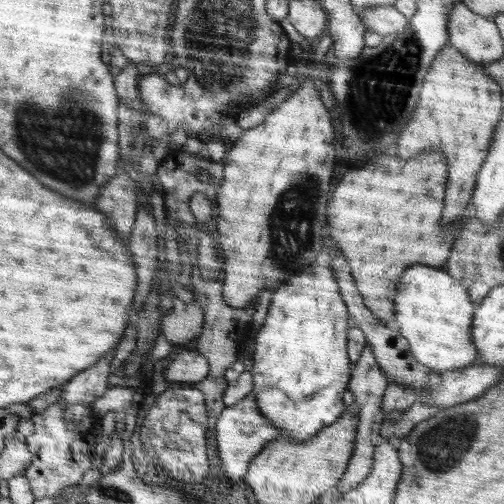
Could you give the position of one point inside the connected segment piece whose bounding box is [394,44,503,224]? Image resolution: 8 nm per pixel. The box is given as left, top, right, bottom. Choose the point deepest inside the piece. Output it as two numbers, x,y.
460,105

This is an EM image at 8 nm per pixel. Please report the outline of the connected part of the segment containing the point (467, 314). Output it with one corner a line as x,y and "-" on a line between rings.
410,264
402,272
398,286
393,296
393,319
418,362
432,371
444,372
463,369
480,360
471,337
474,303
464,284
440,268

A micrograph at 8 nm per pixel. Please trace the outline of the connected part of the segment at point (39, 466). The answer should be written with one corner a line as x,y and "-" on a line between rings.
57,402
34,414
31,418
34,434
27,436
26,444
32,453
30,466
23,472
28,479
32,494
36,499
56,496
59,490
72,484
80,484
83,474
92,467
92,459
96,456
95,447
95,415
90,403
78,402
72,406
60,406

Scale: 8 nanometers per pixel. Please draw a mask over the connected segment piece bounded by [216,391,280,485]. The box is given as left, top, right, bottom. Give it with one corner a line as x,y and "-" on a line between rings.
249,392
236,404
226,407
216,421
217,447
221,465
225,470
226,480
233,485
243,482
250,461
271,441
280,431
258,412
255,392

